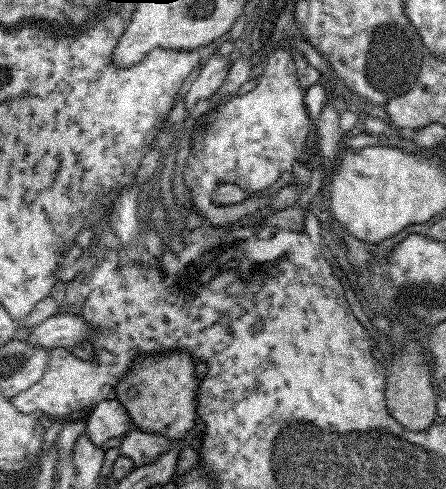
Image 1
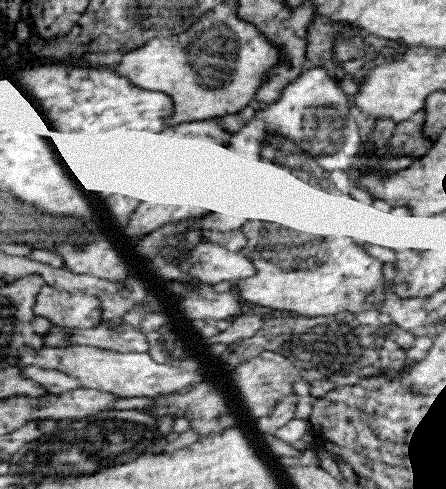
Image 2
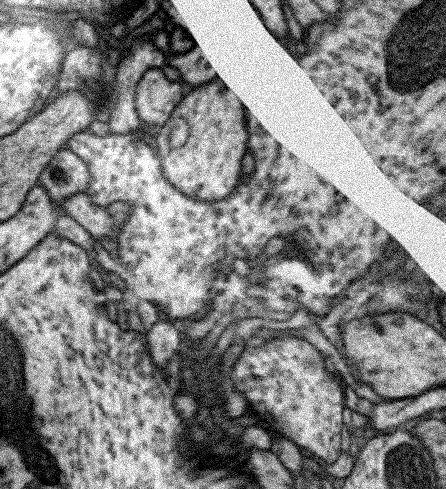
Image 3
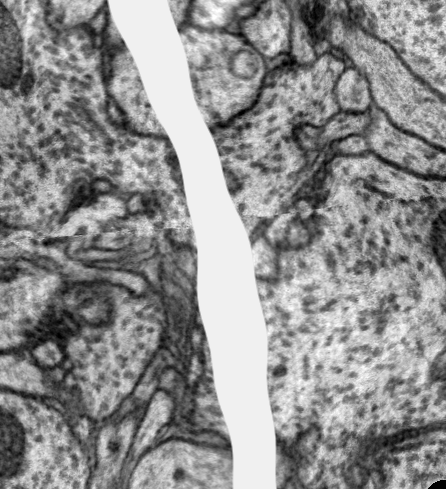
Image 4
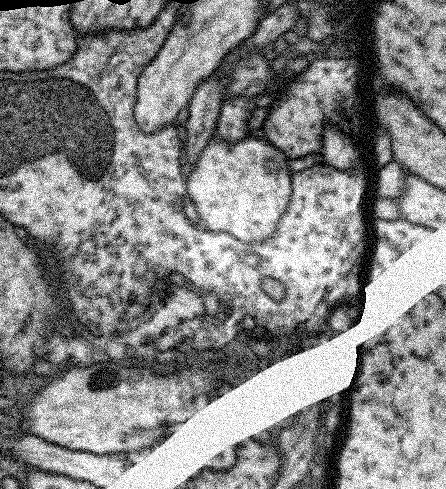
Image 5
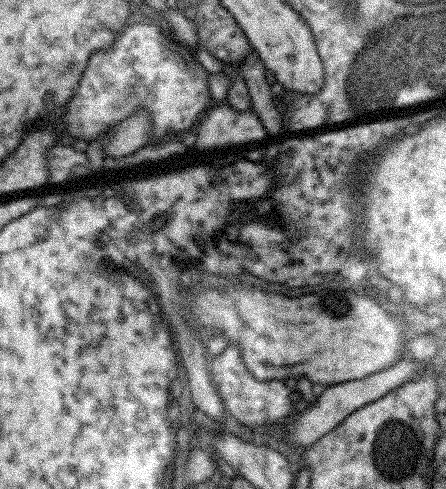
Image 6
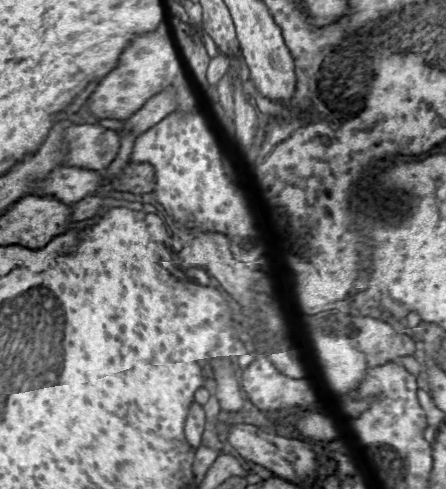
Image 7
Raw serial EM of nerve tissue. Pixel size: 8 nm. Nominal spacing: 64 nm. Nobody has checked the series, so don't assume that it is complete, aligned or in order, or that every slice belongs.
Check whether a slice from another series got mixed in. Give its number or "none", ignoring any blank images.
2

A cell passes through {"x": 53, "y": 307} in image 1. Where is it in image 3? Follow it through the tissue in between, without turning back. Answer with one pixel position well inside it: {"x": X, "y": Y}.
{"x": 66, "y": 228}

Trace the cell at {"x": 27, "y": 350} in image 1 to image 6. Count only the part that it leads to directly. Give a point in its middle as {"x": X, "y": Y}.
{"x": 69, "y": 169}

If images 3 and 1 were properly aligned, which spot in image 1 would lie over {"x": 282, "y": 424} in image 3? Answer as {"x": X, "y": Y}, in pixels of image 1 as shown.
{"x": 222, "y": 119}

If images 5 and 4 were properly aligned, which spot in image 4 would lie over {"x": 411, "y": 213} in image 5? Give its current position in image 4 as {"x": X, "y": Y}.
{"x": 385, "y": 151}

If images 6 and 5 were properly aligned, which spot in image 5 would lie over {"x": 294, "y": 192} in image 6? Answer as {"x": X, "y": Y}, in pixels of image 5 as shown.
{"x": 138, "y": 261}

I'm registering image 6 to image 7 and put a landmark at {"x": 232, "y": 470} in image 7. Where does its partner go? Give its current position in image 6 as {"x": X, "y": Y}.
{"x": 209, "y": 471}

